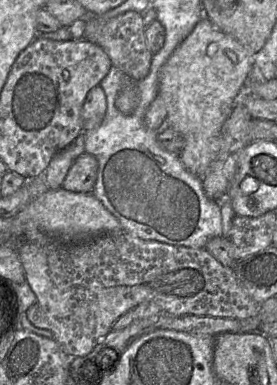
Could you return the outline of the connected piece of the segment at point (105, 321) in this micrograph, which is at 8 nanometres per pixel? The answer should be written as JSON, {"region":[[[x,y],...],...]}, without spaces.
{"region":[[[42,231],[26,232],[24,238],[19,242],[16,248],[19,259],[25,273],[25,279],[36,295],[36,302],[27,310],[27,318],[36,327],[46,329],[52,332],[53,339],[59,344],[64,353],[70,358],[77,358],[89,354],[96,345],[112,329],[114,322],[129,310],[133,310],[139,304],[145,301],[154,301],[162,309],[163,314],[182,316],[210,316],[230,319],[245,319],[256,316],[261,303],[253,300],[238,284],[231,268],[223,266],[204,248],[190,248],[185,246],[174,246],[158,241],[147,241],[134,237],[124,231],[112,231],[97,234],[95,236],[78,241],[61,241]]]}

